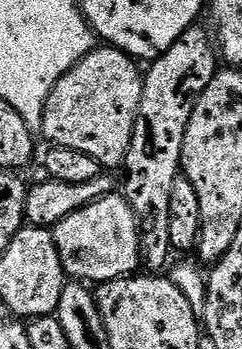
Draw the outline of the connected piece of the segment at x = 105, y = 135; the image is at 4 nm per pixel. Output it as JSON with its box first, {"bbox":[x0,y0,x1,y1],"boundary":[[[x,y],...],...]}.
{"bbox":[41,47,143,167],"boundary":[[[95,47],[84,59],[80,59],[56,83],[48,95],[42,116],[41,136],[47,137],[50,145],[72,147],[72,151],[84,151],[92,155],[103,167],[121,166],[128,155],[132,143],[132,131],[138,118],[138,108],[142,98],[143,70],[137,69],[135,58],[113,47]]]}

